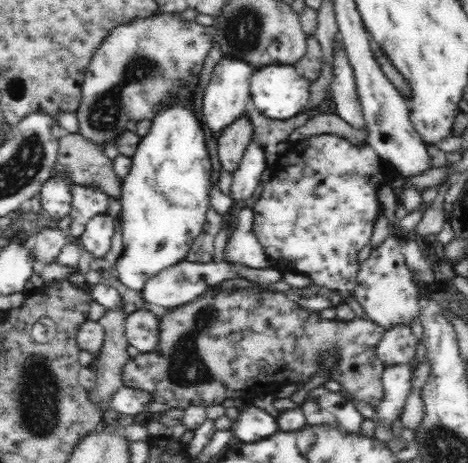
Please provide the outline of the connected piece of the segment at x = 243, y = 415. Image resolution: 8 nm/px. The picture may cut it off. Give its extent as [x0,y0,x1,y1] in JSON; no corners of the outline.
[230,408,279,442]

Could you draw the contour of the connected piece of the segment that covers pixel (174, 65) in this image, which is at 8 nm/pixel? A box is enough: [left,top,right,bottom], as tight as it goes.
[75,10,212,152]

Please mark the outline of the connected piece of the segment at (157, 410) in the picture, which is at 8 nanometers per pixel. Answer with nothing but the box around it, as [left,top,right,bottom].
[121,290,386,420]

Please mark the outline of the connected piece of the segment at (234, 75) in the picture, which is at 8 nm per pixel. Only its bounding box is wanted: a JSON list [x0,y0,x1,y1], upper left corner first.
[200,58,256,136]

